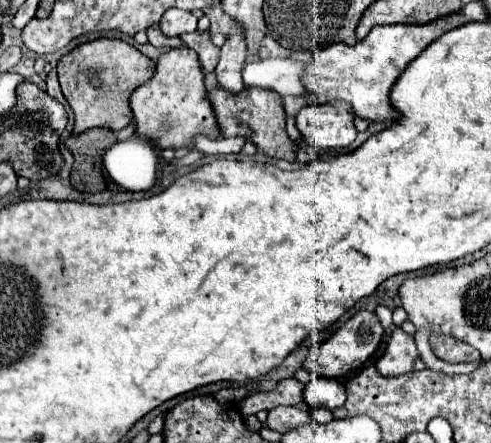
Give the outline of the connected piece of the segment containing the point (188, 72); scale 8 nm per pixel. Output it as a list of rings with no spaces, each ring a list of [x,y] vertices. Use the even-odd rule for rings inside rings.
[[[188,47],[170,49],[160,55],[154,77],[132,93],[130,107],[134,113],[136,133],[150,139],[160,149],[192,147],[196,135],[208,135],[212,139],[220,137],[214,109],[206,99],[200,61],[196,53],[192,53],[192,49]]]

